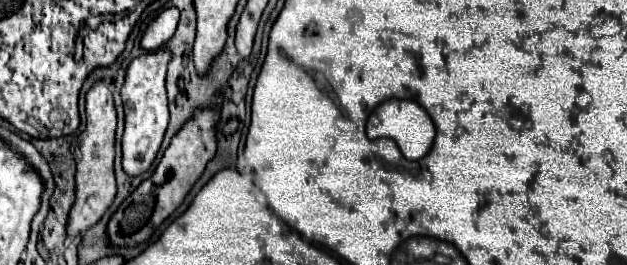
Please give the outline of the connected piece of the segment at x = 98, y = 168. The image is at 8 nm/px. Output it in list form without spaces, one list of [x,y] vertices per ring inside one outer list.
[[[97,81],[85,95],[85,113],[87,113],[87,127],[79,137],[79,151],[75,151],[75,161],[77,161],[77,199],[75,205],[71,207],[69,223],[67,223],[67,235],[77,237],[85,231],[89,231],[111,207],[115,193],[117,193],[117,183],[115,183],[115,129],[117,129],[117,115],[115,115],[115,105],[113,105],[113,95],[111,89],[107,87],[105,81]]]

